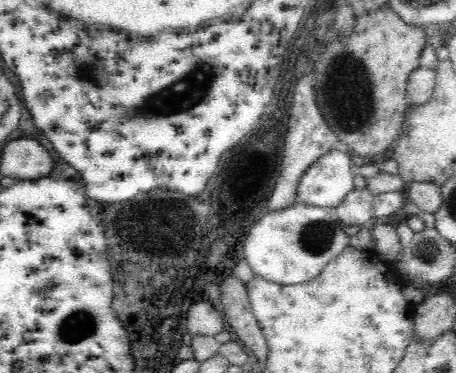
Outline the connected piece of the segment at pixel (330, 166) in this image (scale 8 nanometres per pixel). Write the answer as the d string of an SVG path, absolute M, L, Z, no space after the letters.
M337 147L320 155L301 174L297 184L297 202L320 206L321 208L335 208L346 198L346 195L355 189L352 166L356 163L353 154L342 147Z

